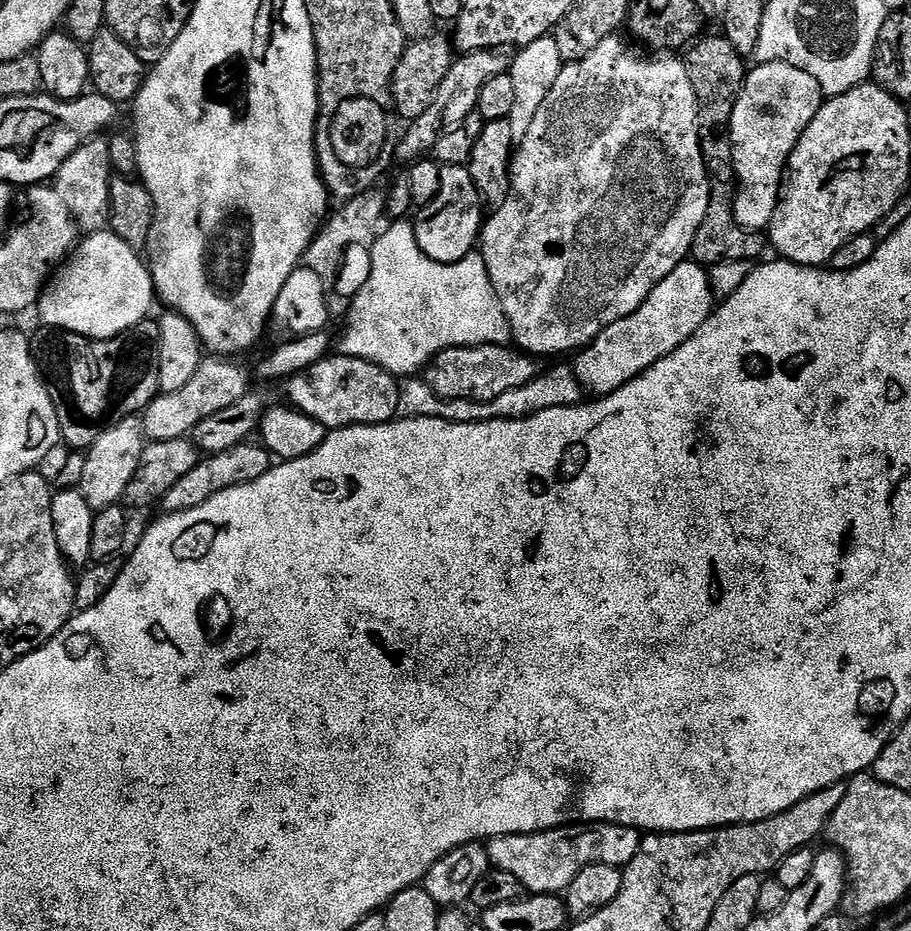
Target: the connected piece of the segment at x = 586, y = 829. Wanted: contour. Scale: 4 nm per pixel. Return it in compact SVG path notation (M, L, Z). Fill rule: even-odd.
M585 824L552 828L548 832L499 836L487 841L488 863L495 871L514 874L525 893L555 896L568 891L570 882L586 866L601 864L625 869L638 854L642 839L639 828L617 824Z

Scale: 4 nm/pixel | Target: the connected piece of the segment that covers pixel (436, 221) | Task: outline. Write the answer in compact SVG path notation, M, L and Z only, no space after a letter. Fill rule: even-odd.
M443 165L442 186L438 186L438 194L434 194L434 202L419 209L420 217L414 220L418 246L434 262L453 264L466 258L477 247L480 233L486 219L486 209L480 203L480 195L474 186L474 178L470 178L467 167Z

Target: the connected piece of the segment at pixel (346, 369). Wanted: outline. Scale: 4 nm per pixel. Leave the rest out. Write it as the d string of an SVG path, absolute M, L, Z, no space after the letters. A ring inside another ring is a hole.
M329 354L306 370L287 377L287 403L318 422L325 430L363 424L389 424L398 416L400 380L374 362L362 358Z

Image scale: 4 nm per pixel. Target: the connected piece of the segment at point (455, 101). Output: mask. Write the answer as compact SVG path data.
M487 48L477 52L465 52L457 55L452 61L450 70L446 70L446 78L438 82L438 90L434 90L434 98L430 106L416 120L407 125L408 133L399 137L396 145L396 156L399 159L415 162L425 154L431 153L434 142L438 142L441 132L453 128L462 118L476 111L478 94L490 78L507 76L512 71L512 58L514 52L510 48Z

